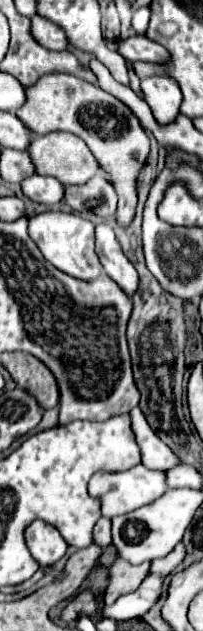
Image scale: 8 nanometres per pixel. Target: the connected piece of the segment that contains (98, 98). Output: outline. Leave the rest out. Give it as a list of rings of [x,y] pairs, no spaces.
[[[66,72],[44,74],[36,84],[26,88],[26,96],[26,104],[16,112],[24,124],[32,128],[34,134],[64,130],[82,138],[96,156],[98,164],[110,174],[110,180],[118,192],[118,224],[130,224],[138,202],[136,180],[150,154],[150,138],[146,136],[146,130],[132,114],[132,110],[100,86],[94,86]]]

